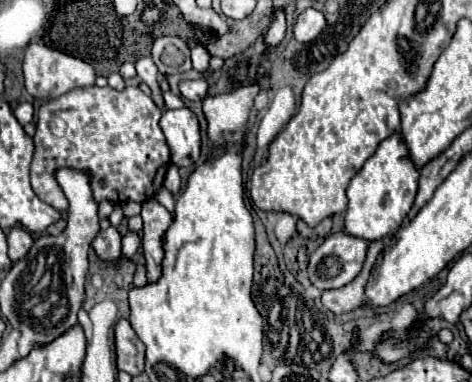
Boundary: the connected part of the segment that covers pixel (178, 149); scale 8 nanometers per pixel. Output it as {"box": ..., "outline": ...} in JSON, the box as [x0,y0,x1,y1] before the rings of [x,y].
{"box":[159,107,201,167],"outline":[[[187,107],[163,111],[159,127],[171,149],[171,163],[175,167],[191,167],[201,151],[199,121],[195,113]]]}

